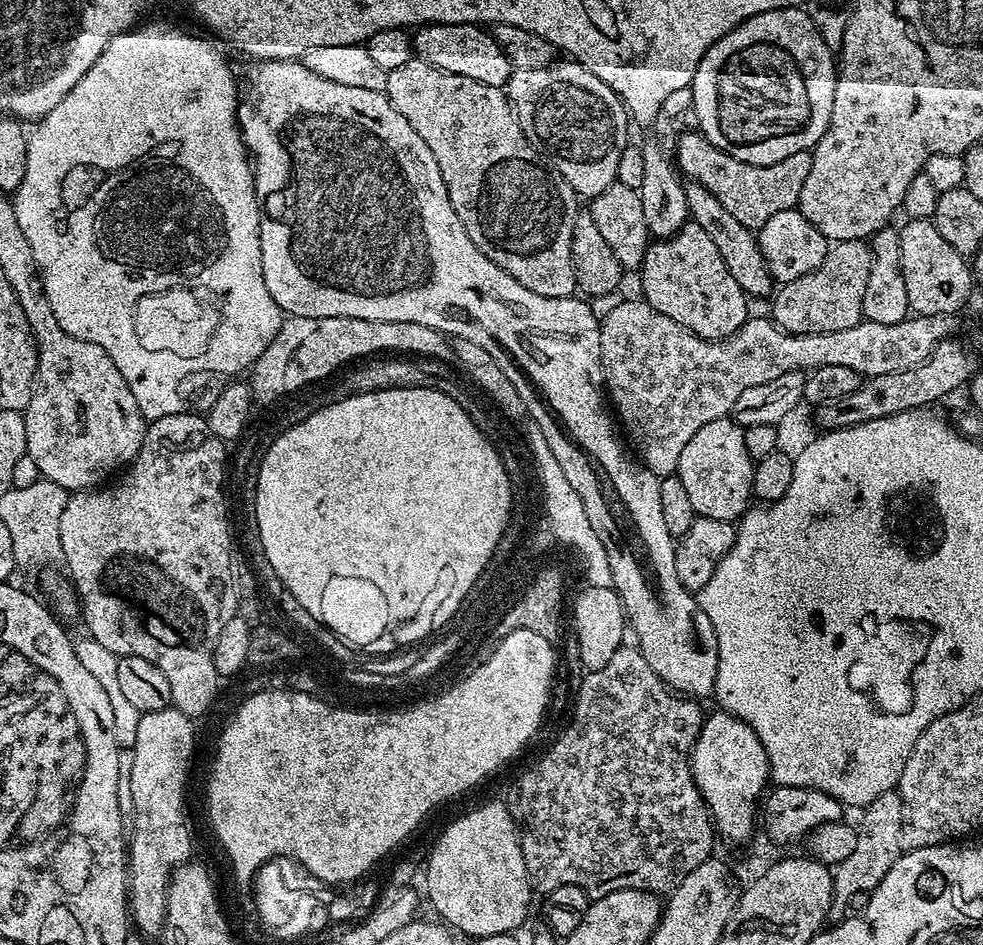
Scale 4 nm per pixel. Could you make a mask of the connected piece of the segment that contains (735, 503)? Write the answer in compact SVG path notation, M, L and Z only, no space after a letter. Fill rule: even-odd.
M731 418L706 422L690 442L686 442L686 450L682 450L682 458L678 458L675 475L679 476L686 495L690 497L690 506L694 506L697 516L718 518L719 520L739 521L748 511L752 495L752 470L754 461L746 450L744 429Z

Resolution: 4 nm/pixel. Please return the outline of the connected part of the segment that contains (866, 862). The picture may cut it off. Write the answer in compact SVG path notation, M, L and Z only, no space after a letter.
M892 789L880 794L874 802L867 805L861 813L860 824L857 823L857 845L849 857L835 865L832 875L832 910L831 915L841 917L848 909L850 898L856 892L871 892L890 872L904 849L901 846L901 826L904 824L904 807L899 791Z

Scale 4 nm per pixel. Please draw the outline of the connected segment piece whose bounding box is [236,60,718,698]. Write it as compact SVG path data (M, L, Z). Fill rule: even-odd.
M258 60L249 65L248 85L245 88L243 85L242 99L236 109L236 118L244 147L248 149L254 161L256 199L260 201L262 213L260 221L260 245L264 251L262 278L266 278L266 290L270 290L270 298L274 298L274 302L278 302L280 311L288 316L302 318L341 316L342 318L366 318L374 322L418 322L421 326L430 326L449 338L469 340L475 342L477 346L482 346L482 350L486 350L486 354L490 354L490 358L494 358L494 362L502 366L502 374L506 374L506 378L514 382L514 390L518 390L522 398L524 411L541 428L555 461L566 474L566 482L570 482L574 486L575 493L582 498L582 506L585 507L591 529L598 534L599 541L605 547L610 573L613 574L612 587L620 595L620 601L624 603L627 623L631 631L632 628L636 631L635 643L646 658L646 662L650 662L650 670L654 670L654 674L658 674L661 682L667 684L677 694L683 694L688 698L711 697L716 691L718 638L714 634L714 626L710 618L706 618L706 614L700 608L699 599L693 593L687 592L682 582L678 582L678 568L674 566L676 540L670 534L670 530L666 530L666 521L662 515L661 477L656 476L631 455L628 457L624 453L625 445L618 435L617 425L611 415L608 417L604 413L606 389L604 367L600 361L601 317L593 312L591 303L576 294L562 298L546 298L542 294L534 294L534 290L526 290L522 282L506 274L502 266L486 258L486 254L482 254L478 246L474 246L470 234L466 234L466 226L462 226L458 214L454 214L454 206L450 206L450 194L446 194L446 182L442 182L442 170L438 170L438 162L434 162L434 154L430 154L430 146L426 146L426 142L418 138L410 122L406 122L406 118L402 118L402 114L394 110L394 106L383 92L375 92L362 86L346 86L342 82L330 82L330 78L322 78L322 74L314 74L314 70L307 68L300 60ZM312 240L316 240L316 252L304 252L311 246Z

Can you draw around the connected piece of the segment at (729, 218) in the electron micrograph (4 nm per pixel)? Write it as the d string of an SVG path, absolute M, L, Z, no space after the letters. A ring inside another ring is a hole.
M688 182L684 184L684 189L691 223L702 226L702 230L706 230L706 235L713 240L714 246L718 246L718 254L722 254L722 262L726 262L726 270L734 274L734 282L742 286L745 296L771 297L774 292L774 281L762 258L757 233L751 228L742 226L742 222L738 222L738 218L734 218L734 214L730 214L726 206L722 206L722 202L718 202L718 198L714 198L714 194L710 194L710 190L706 190L701 184Z

